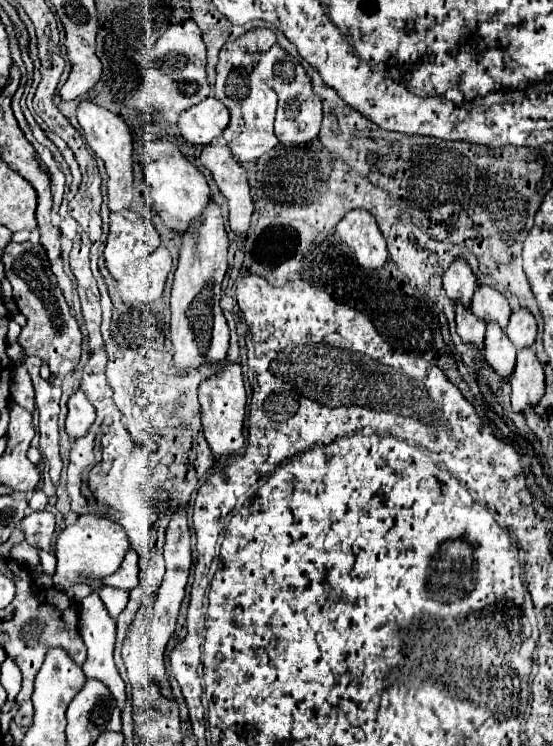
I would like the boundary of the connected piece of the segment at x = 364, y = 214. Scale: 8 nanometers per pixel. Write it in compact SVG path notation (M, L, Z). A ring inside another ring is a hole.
M351 210L337 224L337 236L353 250L357 262L363 268L377 270L385 266L389 258L387 242L381 236L375 218L367 210Z

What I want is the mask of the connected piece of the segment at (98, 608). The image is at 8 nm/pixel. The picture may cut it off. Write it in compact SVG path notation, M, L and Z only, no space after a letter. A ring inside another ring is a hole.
M91 592L87 598L81 600L81 610L79 610L79 634L87 646L87 662L83 664L83 672L87 678L97 678L103 684L109 686L109 690L113 690L113 696L117 698L117 702L123 706L125 704L125 682L117 670L117 664L113 660L113 648L115 648L115 628L117 622L109 616L107 608L103 606L101 598L97 592Z

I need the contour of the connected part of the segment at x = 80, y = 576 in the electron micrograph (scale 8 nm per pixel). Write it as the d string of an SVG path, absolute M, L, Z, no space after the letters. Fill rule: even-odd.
M89 514L89 516L79 516L75 524L67 526L67 528L57 536L57 542L55 542L57 572L55 572L55 576L53 576L53 586L55 586L57 590L69 590L71 584L85 584L85 582L89 582L89 580L99 580L101 586L105 586L103 580L105 580L107 576L115 574L115 572L121 568L121 562L123 562L127 550L129 550L129 542L127 542L127 536L125 536L125 532L123 532L123 528L121 528L119 524L115 524L115 522L111 522L111 520L103 518L103 516L93 516L93 514Z

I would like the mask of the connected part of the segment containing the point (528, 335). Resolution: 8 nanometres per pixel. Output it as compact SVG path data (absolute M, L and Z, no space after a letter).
M519 308L511 314L509 326L505 330L507 338L513 342L513 346L517 350L521 348L529 348L535 344L535 336L537 336L537 324L533 314L527 308Z

